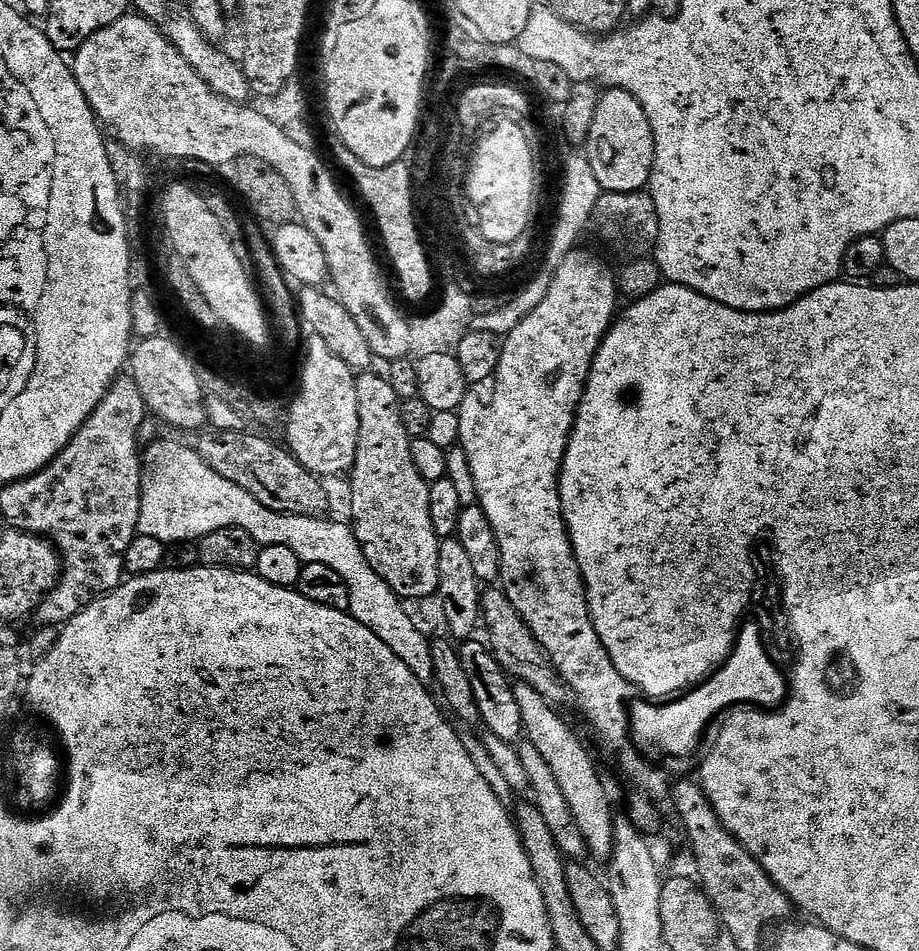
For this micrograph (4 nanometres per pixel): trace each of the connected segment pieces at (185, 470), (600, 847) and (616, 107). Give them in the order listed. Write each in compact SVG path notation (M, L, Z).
M156 440L149 448L147 445L143 453L140 477L140 517L136 519L139 535L158 538L165 546L172 546L172 544L182 543L183 540L198 542L203 536L214 530L241 528L246 530L246 534L250 534L250 538L256 540L257 545L290 546L290 550L294 550L294 554L298 554L298 558L305 564L330 566L330 570L334 570L334 574L338 574L338 578L346 582L350 615L358 622L362 622L362 626L378 634L378 638L382 638L382 642L386 642L386 646L390 646L390 650L394 650L394 654L398 654L398 658L402 658L402 662L410 666L412 673L424 685L431 685L434 680L433 645L428 645L427 638L416 629L416 624L408 617L408 612L404 609L407 607L402 603L400 597L394 594L394 590L390 590L390 586L386 586L386 582L374 571L370 562L366 562L366 554L362 554L362 546L351 527L347 523L339 524L336 520L328 519L318 516L295 516L285 512L275 512L262 506L262 502L254 498L254 494L246 494L242 486L210 470L210 466L206 466L206 462L195 447L188 445L187 448L186 445L175 444L172 440Z
M528 696L519 697L523 735L546 760L560 791L560 800L568 807L571 821L584 840L587 851L596 855L601 862L607 861L612 855L614 815L612 816L612 808L608 805L608 792L596 773L596 764L592 761L591 754L580 745L579 738L572 733L571 726L560 721L560 716L556 713L559 711L547 702L532 704L533 697Z
M621 88L599 93L586 141L586 155L604 192L636 192L639 186L647 184L656 166L656 143L646 110L642 110L634 94L626 94Z

